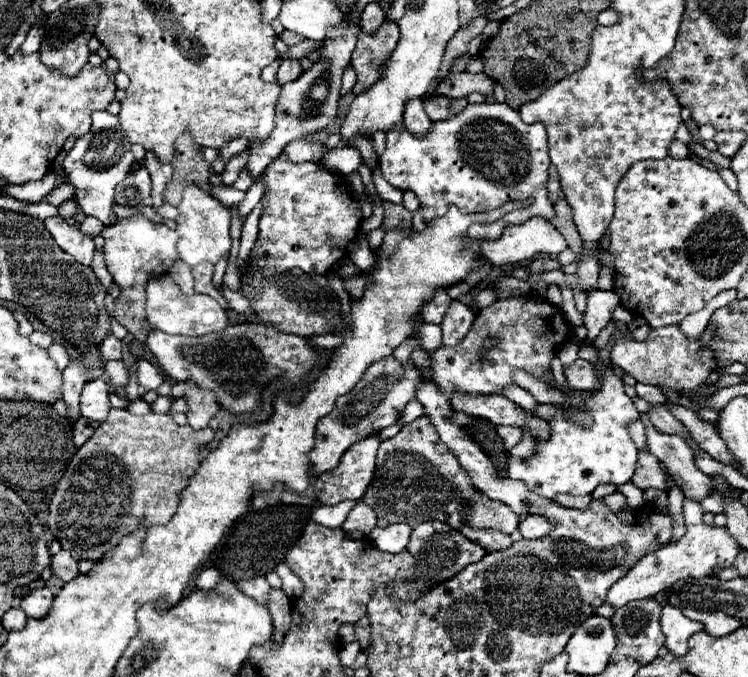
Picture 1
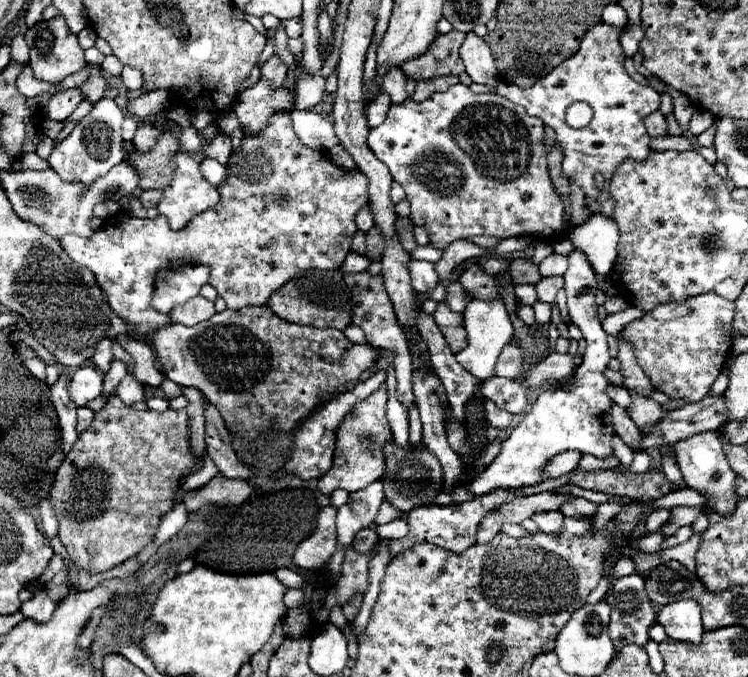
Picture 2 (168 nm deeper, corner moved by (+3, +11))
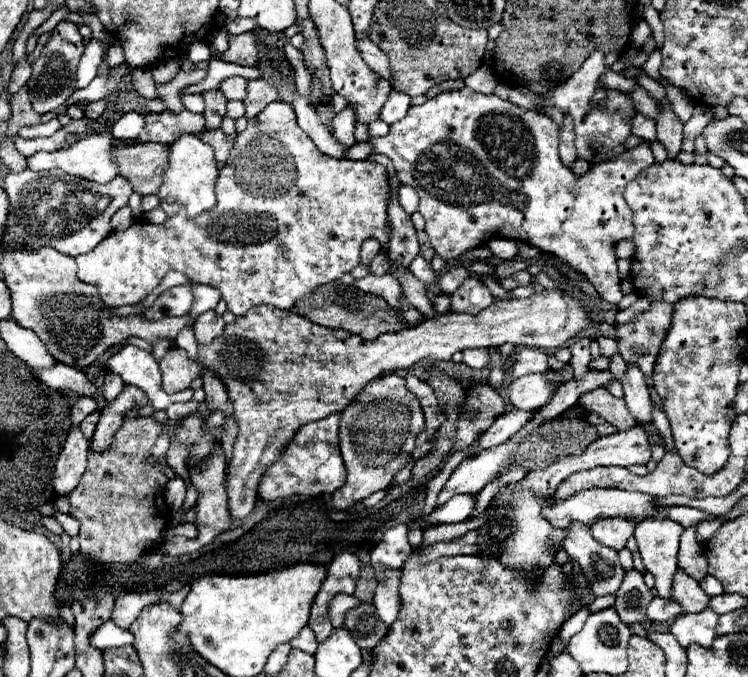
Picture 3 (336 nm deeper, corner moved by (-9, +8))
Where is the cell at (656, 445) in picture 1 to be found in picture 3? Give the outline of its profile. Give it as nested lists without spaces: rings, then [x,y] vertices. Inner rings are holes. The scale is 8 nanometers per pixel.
[[[628,364],[626,374],[620,380],[620,384],[624,386],[624,400],[632,416],[638,422],[650,422],[652,398],[650,398],[648,386],[644,382],[644,374],[640,372],[640,368],[636,368],[636,364]]]

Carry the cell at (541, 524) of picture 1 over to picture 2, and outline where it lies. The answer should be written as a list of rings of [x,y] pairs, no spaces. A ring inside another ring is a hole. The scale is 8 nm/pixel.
[[[544,511],[544,513],[534,513],[532,519],[544,533],[556,533],[562,531],[562,519],[564,515],[560,511]]]

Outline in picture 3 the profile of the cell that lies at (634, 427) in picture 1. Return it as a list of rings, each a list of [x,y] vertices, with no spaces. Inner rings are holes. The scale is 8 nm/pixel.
[[[614,354],[614,356],[610,356],[610,372],[620,380],[622,378],[622,374],[626,372],[626,362],[624,362],[624,358],[620,356],[620,354]]]

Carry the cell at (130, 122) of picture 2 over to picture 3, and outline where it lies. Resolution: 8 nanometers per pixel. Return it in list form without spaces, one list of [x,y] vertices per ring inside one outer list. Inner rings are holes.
[[[126,112],[114,126],[112,126],[112,136],[116,136],[116,140],[136,140],[140,130],[144,126],[142,114],[138,112]]]

